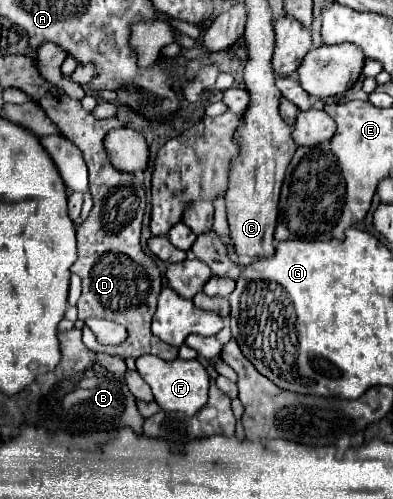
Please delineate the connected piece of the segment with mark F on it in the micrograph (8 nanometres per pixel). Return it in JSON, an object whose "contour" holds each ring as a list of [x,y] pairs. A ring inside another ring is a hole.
{"contour":[[[141,356],[137,360],[137,372],[151,386],[155,402],[167,412],[183,412],[187,416],[193,416],[207,404],[209,376],[207,370],[197,360],[175,358],[173,362],[165,362],[157,356]]]}

